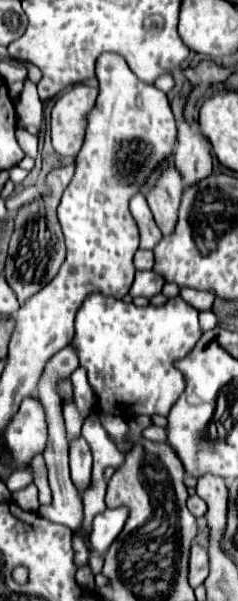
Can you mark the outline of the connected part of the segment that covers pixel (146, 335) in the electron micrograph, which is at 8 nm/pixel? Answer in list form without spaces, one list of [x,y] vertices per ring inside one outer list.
[[[90,293],[76,315],[76,333],[72,339],[72,347],[80,359],[80,367],[88,371],[90,387],[98,399],[98,407],[102,413],[110,415],[168,415],[174,401],[186,389],[186,377],[180,369],[176,369],[174,361],[186,357],[190,349],[202,337],[202,329],[198,323],[198,311],[188,305],[182,297],[172,297],[164,305],[146,305],[136,307],[134,303],[124,303],[122,299],[106,297],[104,293]]]

